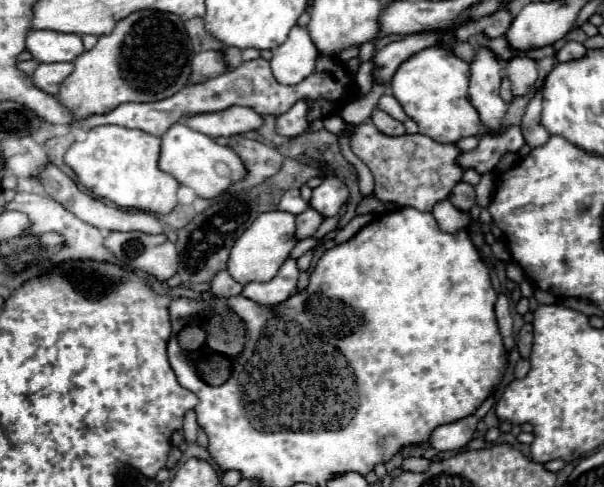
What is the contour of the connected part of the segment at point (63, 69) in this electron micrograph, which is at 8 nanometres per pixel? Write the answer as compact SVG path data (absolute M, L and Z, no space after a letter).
M59 62L59 64L39 64L33 72L33 82L37 88L41 88L47 94L57 94L61 88L61 82L73 72L71 62Z

